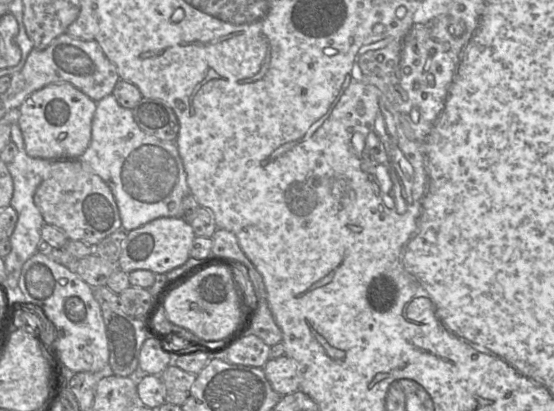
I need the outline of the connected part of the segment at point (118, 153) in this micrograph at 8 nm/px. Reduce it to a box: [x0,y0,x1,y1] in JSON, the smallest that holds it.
[77,94,189,232]

